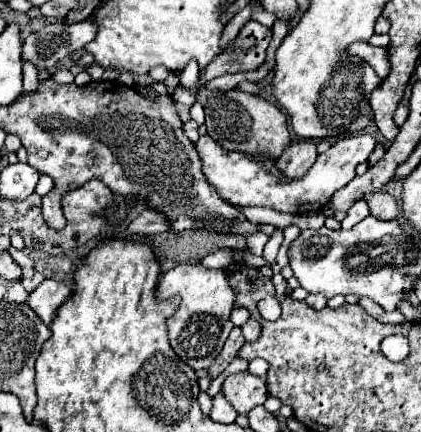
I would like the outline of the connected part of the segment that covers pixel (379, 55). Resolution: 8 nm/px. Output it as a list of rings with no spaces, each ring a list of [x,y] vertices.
[[[352,43],[352,47],[348,49],[352,55],[356,55],[356,57],[360,57],[360,59],[364,59],[366,63],[370,63],[374,69],[376,69],[376,73],[378,73],[378,77],[384,81],[386,77],[388,77],[388,73],[390,73],[390,63],[388,63],[388,51],[386,49],[382,49],[382,47],[372,47],[372,45],[368,45],[368,43]]]

